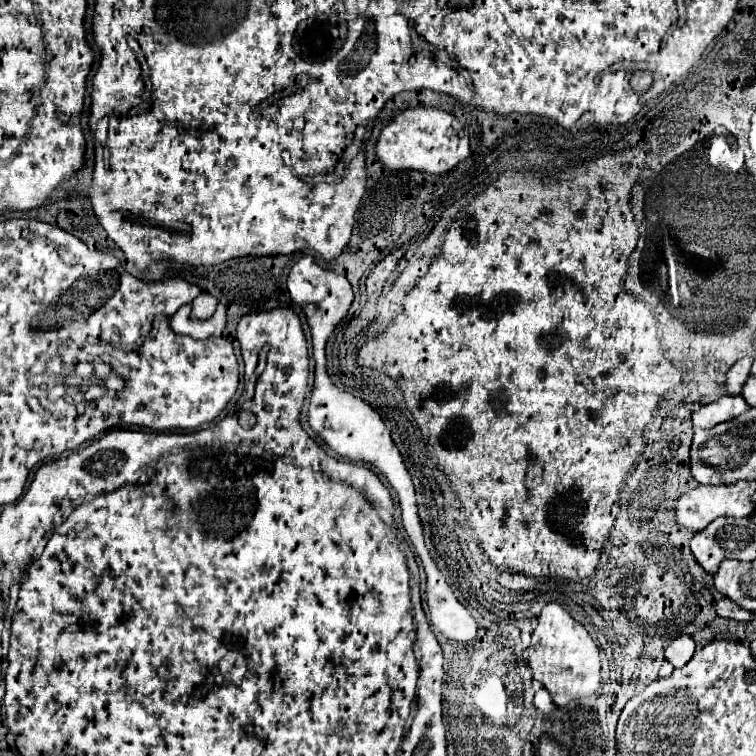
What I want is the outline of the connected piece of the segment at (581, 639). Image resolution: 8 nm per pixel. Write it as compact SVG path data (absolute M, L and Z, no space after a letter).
M556 602L546 604L538 616L538 626L532 632L530 648L524 652L524 662L550 694L556 706L564 708L572 700L586 698L600 688L600 652L586 628L576 622Z

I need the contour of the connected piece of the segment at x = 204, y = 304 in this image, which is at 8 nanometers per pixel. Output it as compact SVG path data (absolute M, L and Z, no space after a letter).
M203 292L192 302L191 315L193 318L198 319L210 318L216 312L218 303L218 300L214 296Z

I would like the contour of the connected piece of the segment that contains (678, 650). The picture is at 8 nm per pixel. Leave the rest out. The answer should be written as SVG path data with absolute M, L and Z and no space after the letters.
M680 636L680 638L676 638L676 640L666 648L664 656L666 656L666 660L668 660L674 668L682 668L682 666L688 664L688 660L690 660L692 654L694 654L694 650L696 650L694 640L692 640L690 636Z

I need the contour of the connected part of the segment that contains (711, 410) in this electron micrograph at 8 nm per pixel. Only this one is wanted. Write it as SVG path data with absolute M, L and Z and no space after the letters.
M722 396L716 402L702 406L698 412L694 412L692 422L694 422L694 426L708 430L708 428L728 422L744 412L748 412L748 406L742 396Z

